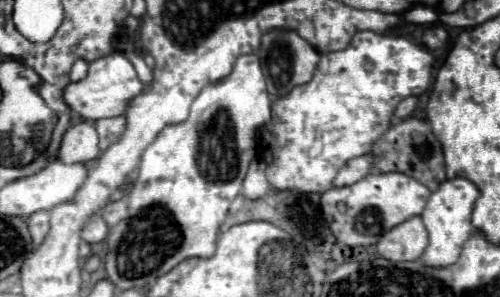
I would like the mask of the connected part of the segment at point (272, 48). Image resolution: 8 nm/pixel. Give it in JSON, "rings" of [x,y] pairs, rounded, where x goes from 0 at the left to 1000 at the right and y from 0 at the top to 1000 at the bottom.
{"rings":[[[564,94],[528,108],[524,148],[512,168],[512,189],[520,195],[520,222],[524,222],[524,242],[532,263],[536,310],[548,330],[560,330],[560,323],[576,316],[576,303],[584,303],[588,290],[616,276],[628,249],[636,202],[640,202],[636,168],[624,148],[616,148],[592,101],[564,101]]]}

